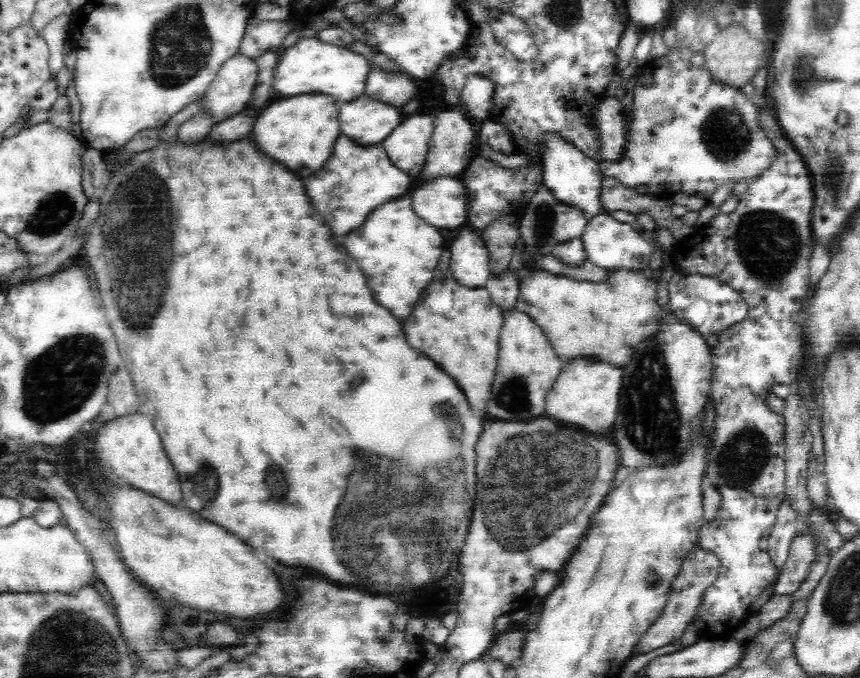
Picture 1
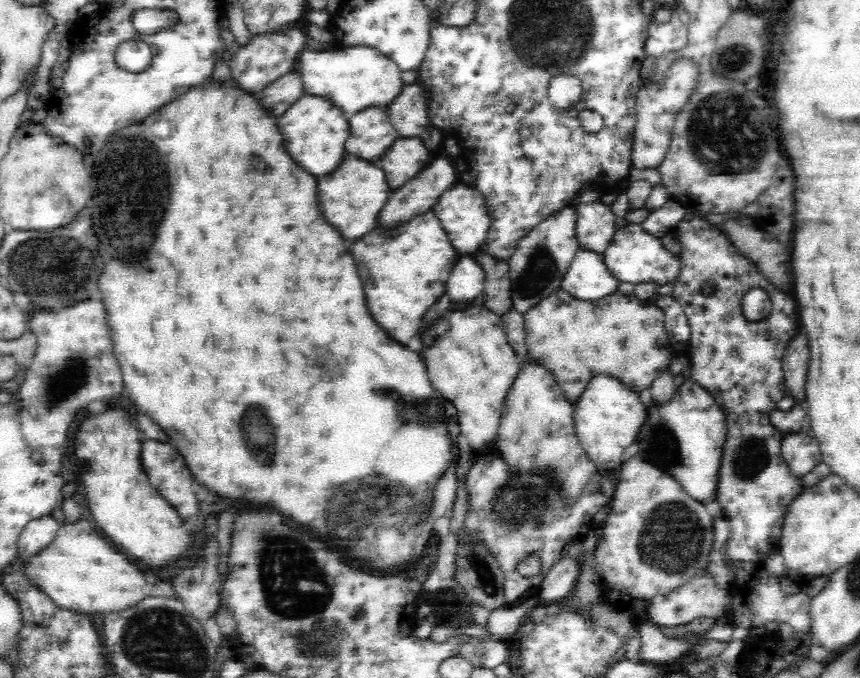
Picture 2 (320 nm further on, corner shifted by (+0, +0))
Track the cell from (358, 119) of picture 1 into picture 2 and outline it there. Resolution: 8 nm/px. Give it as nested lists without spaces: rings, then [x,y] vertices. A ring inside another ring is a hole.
[[[368,108],[350,116],[350,138],[346,152],[364,156],[364,160],[380,158],[399,138],[385,108]]]

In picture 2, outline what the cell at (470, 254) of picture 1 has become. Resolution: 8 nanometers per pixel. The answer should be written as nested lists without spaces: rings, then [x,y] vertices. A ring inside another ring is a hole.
[[[458,258],[448,277],[448,288],[446,288],[448,298],[454,300],[454,304],[456,305],[468,305],[475,299],[480,301],[483,296],[484,287],[484,271],[482,271],[480,265],[476,263],[476,260],[472,260],[472,258]]]

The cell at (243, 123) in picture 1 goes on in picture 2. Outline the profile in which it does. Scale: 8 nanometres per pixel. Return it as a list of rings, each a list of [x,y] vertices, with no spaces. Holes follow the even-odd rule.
[[[296,71],[284,73],[278,80],[272,81],[263,91],[258,93],[262,106],[272,116],[282,116],[284,108],[292,104],[292,100],[298,100],[304,96],[301,75]]]

